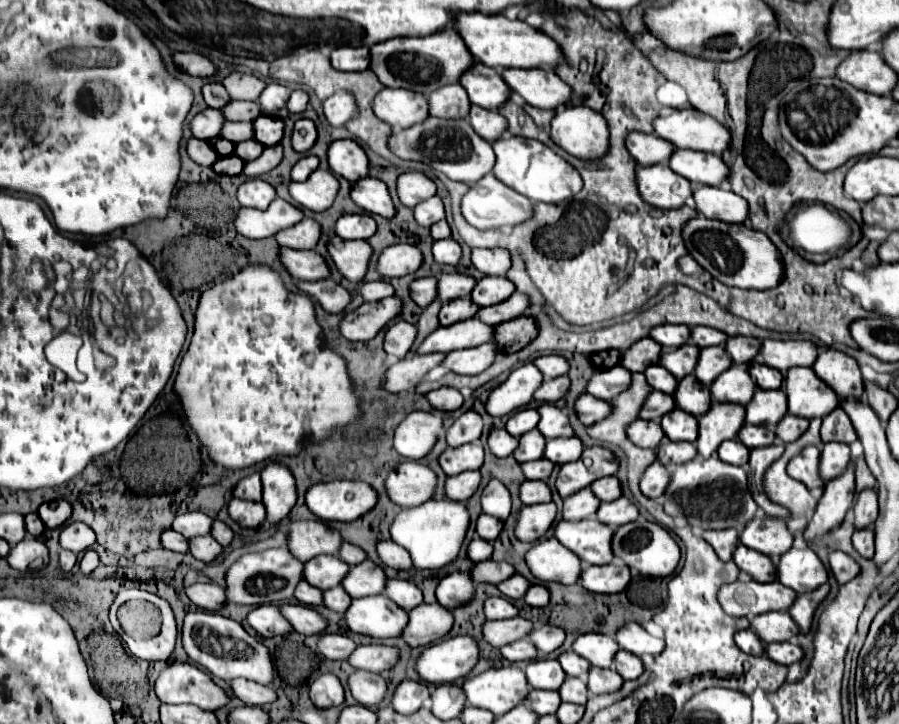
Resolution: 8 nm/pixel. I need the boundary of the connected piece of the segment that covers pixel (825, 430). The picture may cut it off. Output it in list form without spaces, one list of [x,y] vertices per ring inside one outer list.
[[[835,408],[831,414],[823,418],[821,440],[823,442],[843,442],[843,444],[851,444],[853,440],[857,440],[851,420],[843,408]]]

